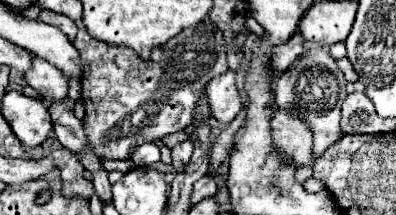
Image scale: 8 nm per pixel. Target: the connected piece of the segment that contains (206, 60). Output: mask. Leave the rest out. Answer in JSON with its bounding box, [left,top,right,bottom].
[73,20,227,160]

